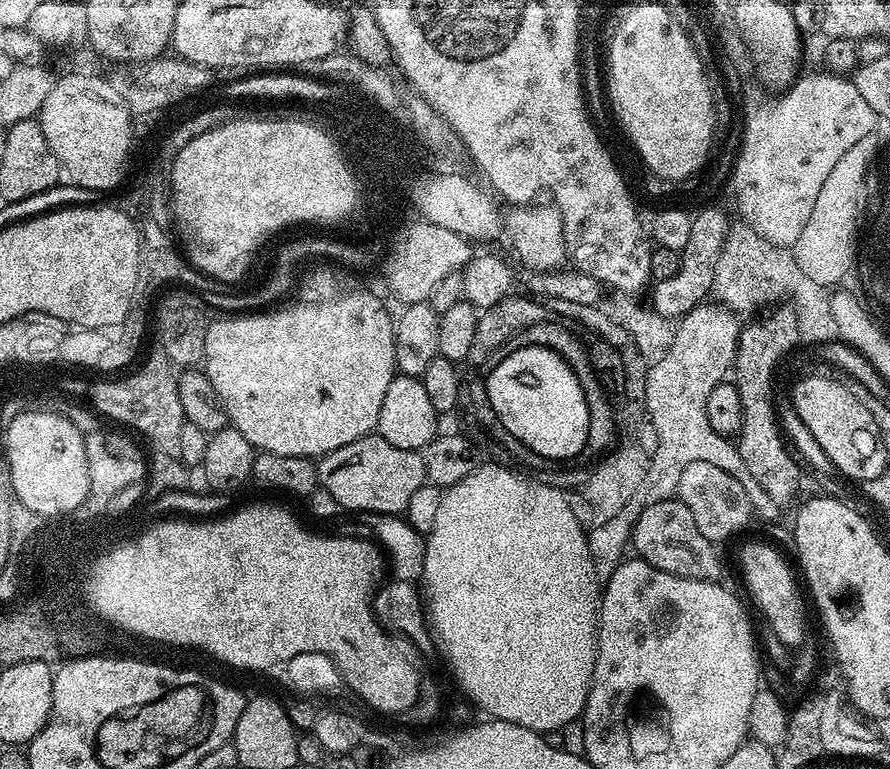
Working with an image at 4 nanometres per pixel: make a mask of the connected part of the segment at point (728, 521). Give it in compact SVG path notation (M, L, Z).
M690 462L690 466L682 470L682 478L678 478L678 494L686 510L690 510L694 517L698 530L702 530L702 534L713 542L721 542L727 536L742 531L748 519L754 516L746 490L742 490L742 482L710 462Z

